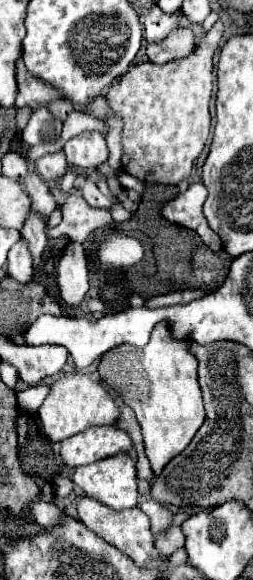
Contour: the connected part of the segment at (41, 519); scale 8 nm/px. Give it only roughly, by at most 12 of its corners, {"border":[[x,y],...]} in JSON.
{"border":[[34,502],[30,514],[40,526],[58,526],[66,512],[50,502]]}

